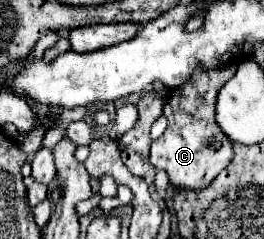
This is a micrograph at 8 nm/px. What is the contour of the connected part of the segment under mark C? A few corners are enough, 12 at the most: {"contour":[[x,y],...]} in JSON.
{"contour":[[235,65],[171,89],[151,165],[177,189],[207,189],[233,161],[215,121]]}

